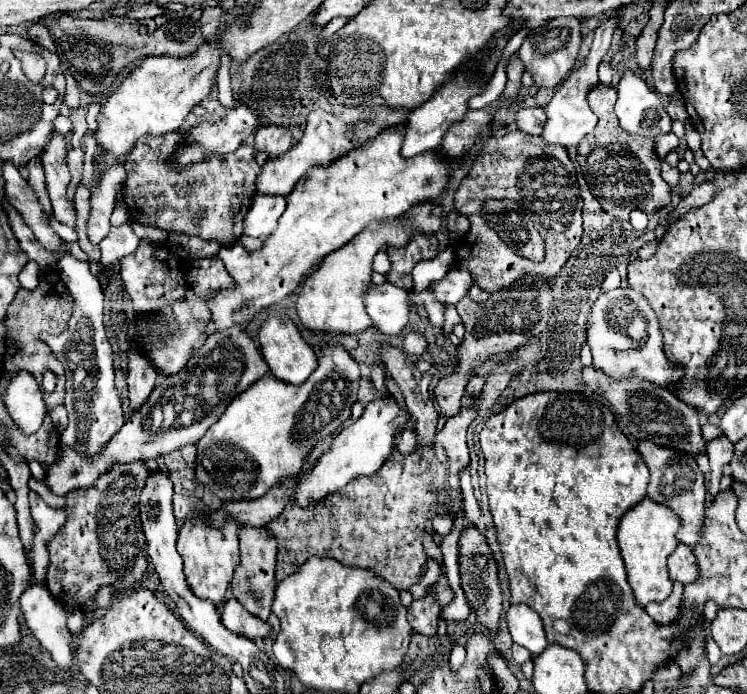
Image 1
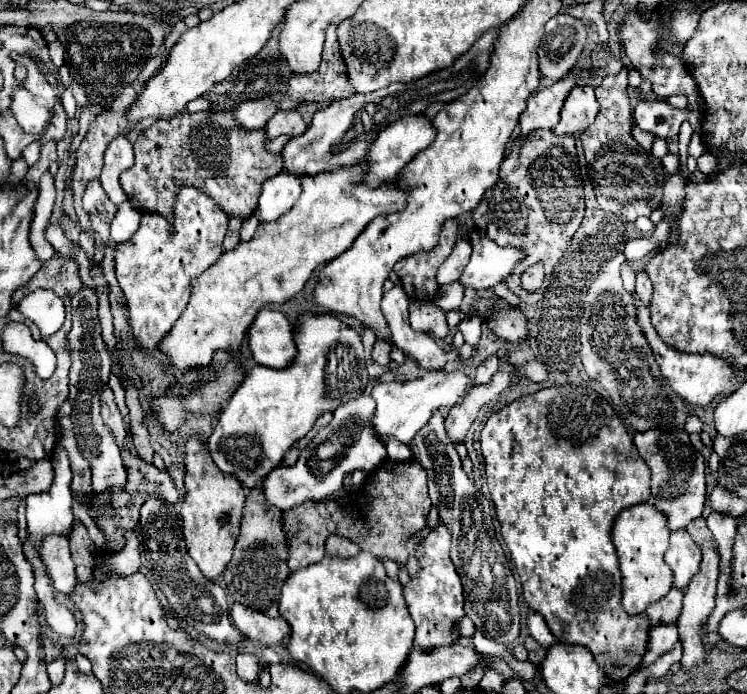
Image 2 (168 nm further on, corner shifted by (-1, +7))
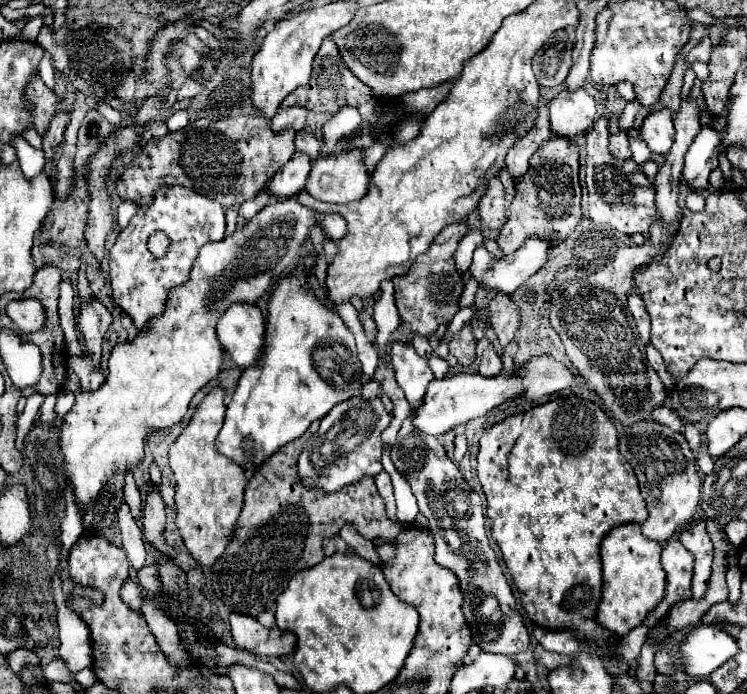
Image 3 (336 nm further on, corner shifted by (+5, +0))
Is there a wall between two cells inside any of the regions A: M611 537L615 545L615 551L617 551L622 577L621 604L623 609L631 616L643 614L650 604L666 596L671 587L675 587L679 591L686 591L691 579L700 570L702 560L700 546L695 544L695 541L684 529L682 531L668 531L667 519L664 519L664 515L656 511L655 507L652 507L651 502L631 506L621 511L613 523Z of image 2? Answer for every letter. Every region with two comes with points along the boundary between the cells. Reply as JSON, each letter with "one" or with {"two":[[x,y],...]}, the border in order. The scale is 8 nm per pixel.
{"A":{"two":[[671,531],[663,559],[672,572],[673,586]]}}

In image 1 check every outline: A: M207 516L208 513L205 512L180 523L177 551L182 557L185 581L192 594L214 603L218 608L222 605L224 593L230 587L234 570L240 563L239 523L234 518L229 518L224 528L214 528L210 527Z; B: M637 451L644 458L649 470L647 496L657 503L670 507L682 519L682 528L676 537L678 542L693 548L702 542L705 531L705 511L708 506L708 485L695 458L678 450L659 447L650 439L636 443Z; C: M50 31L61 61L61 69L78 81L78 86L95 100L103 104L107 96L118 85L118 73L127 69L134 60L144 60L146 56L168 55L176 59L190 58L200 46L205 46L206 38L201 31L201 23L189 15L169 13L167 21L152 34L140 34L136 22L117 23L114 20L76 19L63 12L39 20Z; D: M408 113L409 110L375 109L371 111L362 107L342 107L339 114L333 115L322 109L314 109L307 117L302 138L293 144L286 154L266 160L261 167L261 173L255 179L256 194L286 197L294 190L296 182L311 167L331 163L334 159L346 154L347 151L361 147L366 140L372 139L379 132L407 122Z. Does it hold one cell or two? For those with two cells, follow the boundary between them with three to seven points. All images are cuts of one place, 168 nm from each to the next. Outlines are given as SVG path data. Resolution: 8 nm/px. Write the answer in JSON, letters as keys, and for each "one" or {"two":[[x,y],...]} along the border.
{"A":"one","B":"one","C":"one","D":"one"}

